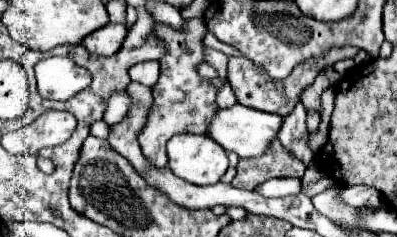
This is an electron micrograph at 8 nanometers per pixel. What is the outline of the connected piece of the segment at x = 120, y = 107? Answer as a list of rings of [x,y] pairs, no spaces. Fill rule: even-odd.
[[[121,90],[121,92],[113,92],[111,98],[109,98],[109,104],[107,104],[107,110],[105,110],[103,120],[105,120],[109,126],[121,122],[121,118],[127,114],[129,106],[131,106],[131,98],[127,96],[125,90]]]

